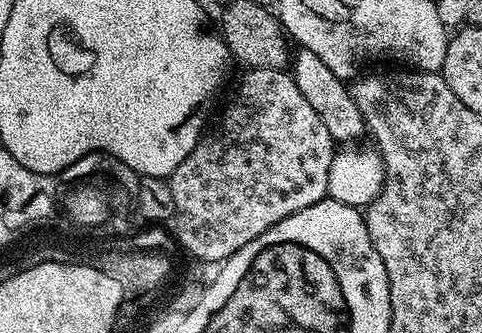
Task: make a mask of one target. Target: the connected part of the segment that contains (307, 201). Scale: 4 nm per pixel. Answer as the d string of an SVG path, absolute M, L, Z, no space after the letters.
M247 69L244 74L239 81L239 86L235 89L235 98L228 103L227 110L220 115L219 122L215 126L212 124L204 132L197 147L193 147L193 151L189 151L189 155L185 155L181 167L177 167L177 171L173 171L169 178L169 184L173 191L173 207L175 208L173 237L178 248L183 248L195 261L200 258L216 259L233 255L237 251L241 251L241 247L245 247L245 243L257 239L257 235L261 235L269 227L281 223L281 219L301 211L305 207L313 207L313 203L327 197L329 163L333 163L337 152L337 143L329 135L329 127L325 127L325 123L321 123L321 115L317 115L317 111L313 111L313 103L309 103L305 99L305 95L301 95L295 78L290 72L281 69Z

